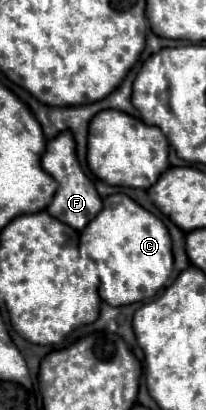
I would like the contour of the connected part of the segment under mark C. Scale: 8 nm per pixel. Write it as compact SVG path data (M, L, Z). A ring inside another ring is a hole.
M126 194L106 196L102 204L104 208L98 216L78 232L78 258L72 262L78 268L78 276L96 276L98 296L110 306L154 298L166 286L174 268L168 228Z

